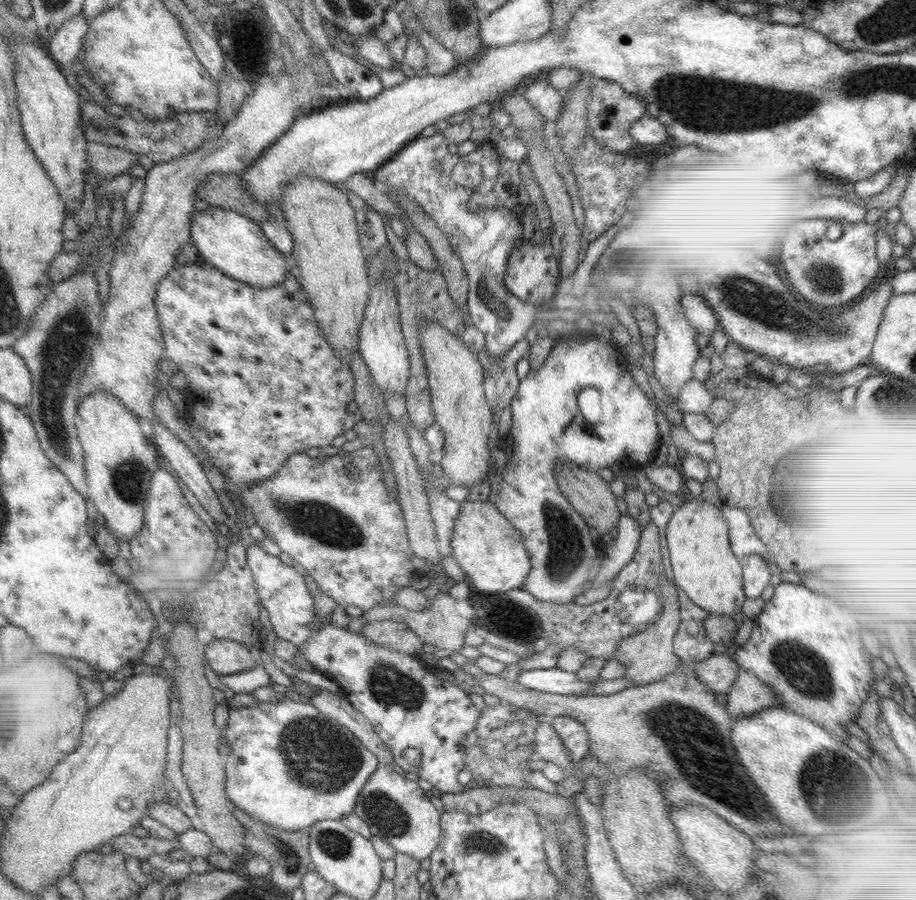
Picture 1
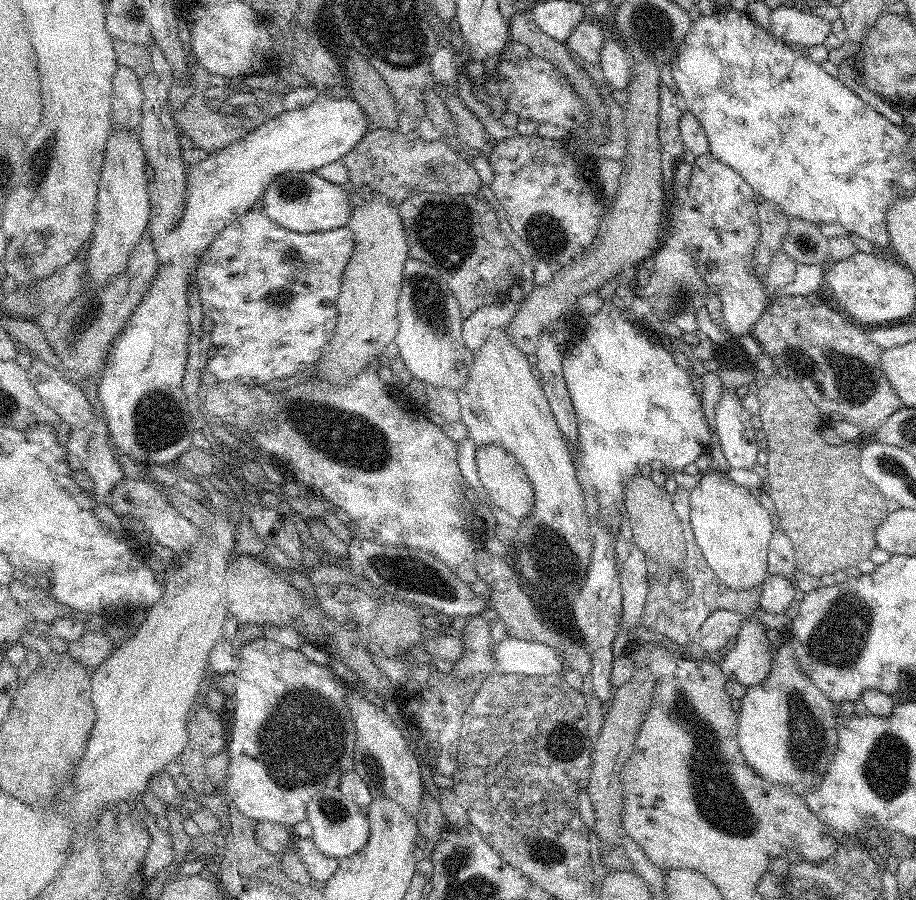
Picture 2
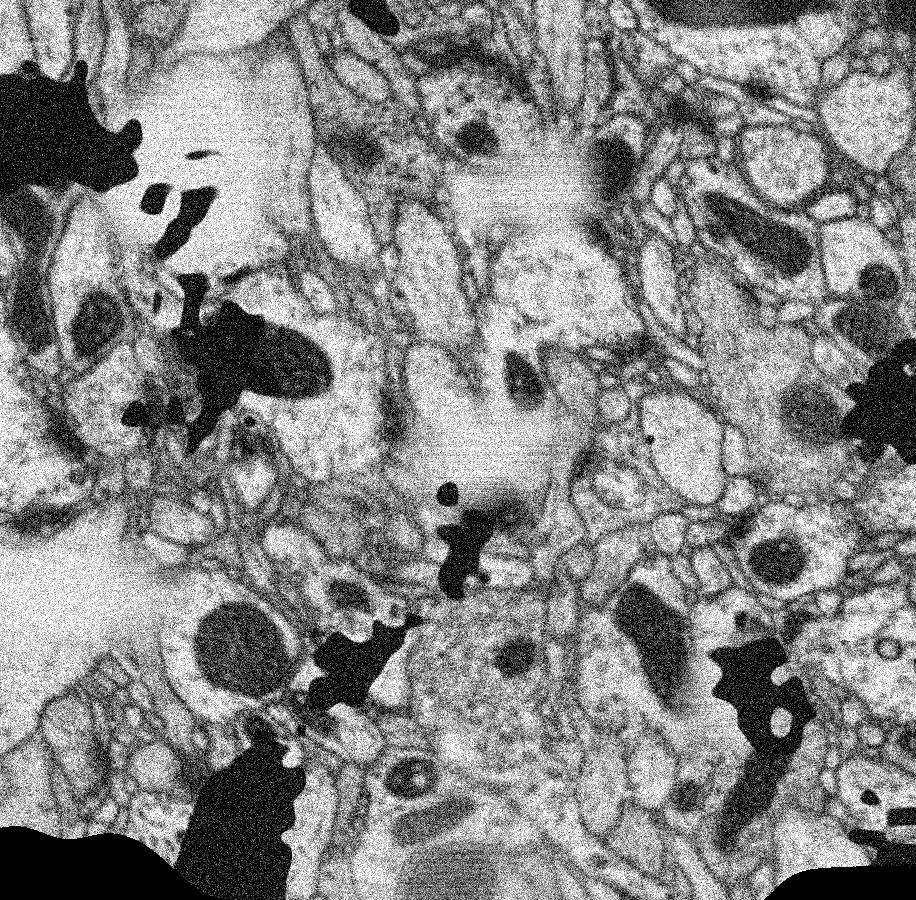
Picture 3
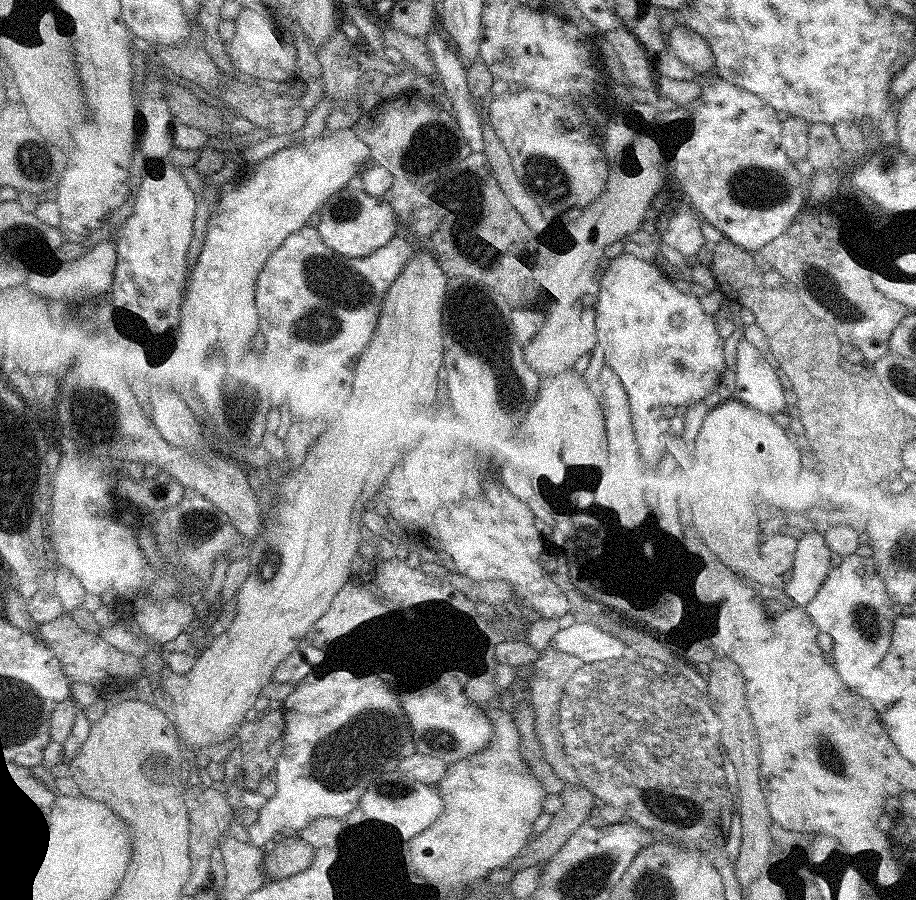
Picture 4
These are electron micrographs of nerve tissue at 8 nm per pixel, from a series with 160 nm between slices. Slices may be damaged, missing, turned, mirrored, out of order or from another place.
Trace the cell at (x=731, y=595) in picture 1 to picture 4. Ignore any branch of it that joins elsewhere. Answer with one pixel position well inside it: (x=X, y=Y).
(x=744, y=453)

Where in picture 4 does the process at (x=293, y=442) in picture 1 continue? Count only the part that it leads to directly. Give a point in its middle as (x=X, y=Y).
(x=319, y=310)

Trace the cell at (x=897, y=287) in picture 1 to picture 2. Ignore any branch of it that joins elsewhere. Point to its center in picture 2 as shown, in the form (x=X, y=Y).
(x=888, y=338)

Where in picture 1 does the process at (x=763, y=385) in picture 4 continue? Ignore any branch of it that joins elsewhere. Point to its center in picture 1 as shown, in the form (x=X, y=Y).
(x=674, y=353)

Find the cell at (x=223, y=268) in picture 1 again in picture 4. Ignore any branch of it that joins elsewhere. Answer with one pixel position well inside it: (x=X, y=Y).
(x=356, y=225)

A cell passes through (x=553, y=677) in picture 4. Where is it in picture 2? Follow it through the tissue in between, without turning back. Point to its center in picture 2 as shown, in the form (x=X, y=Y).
(x=476, y=660)

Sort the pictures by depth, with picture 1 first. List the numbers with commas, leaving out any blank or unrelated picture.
1, 3, 2, 4

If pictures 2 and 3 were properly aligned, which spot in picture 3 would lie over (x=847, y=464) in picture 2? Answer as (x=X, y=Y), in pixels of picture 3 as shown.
(x=786, y=361)

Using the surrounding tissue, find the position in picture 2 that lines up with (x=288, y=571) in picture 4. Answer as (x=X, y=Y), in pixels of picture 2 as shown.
(x=201, y=551)

